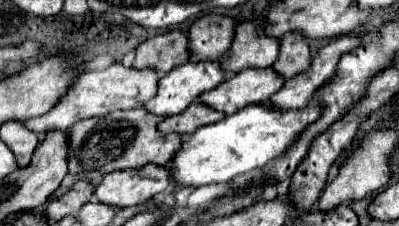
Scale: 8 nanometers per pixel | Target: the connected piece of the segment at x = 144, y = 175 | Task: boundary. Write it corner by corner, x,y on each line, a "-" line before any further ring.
148,164
146,168
138,168
134,172
110,172
96,186
94,198
108,206
138,206
150,200
154,194
162,192
170,186
170,176
166,176
166,168

